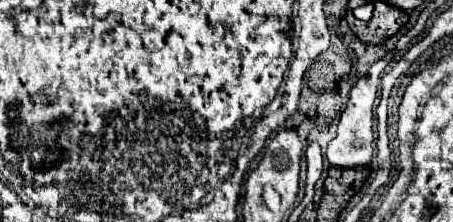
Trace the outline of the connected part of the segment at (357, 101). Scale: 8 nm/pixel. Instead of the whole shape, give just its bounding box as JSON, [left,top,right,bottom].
[327,55,389,167]

